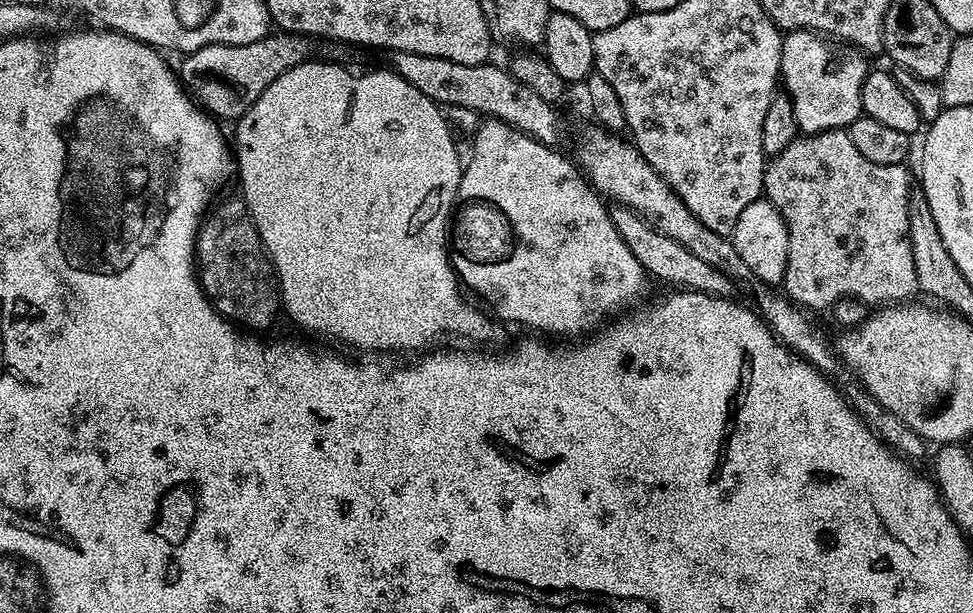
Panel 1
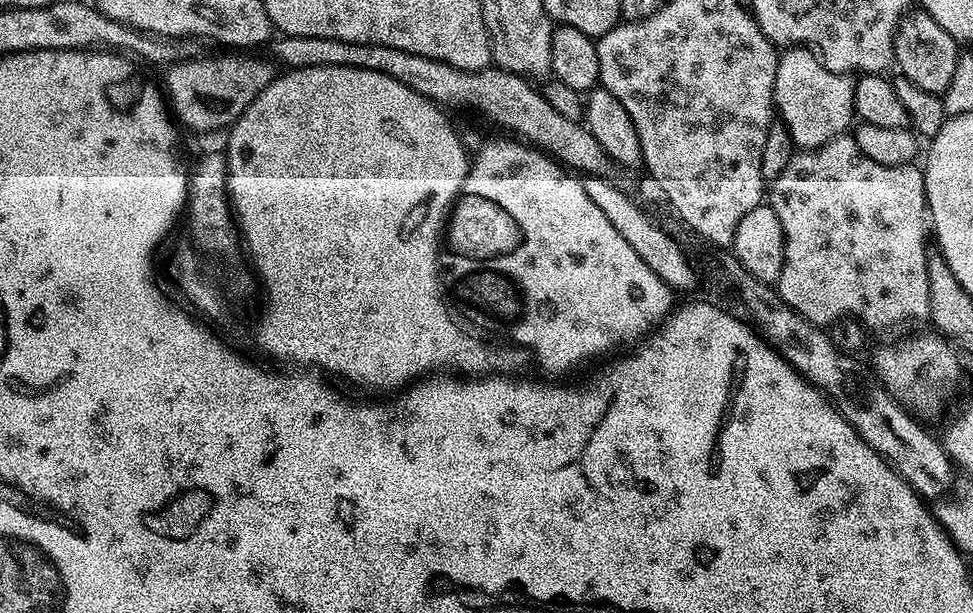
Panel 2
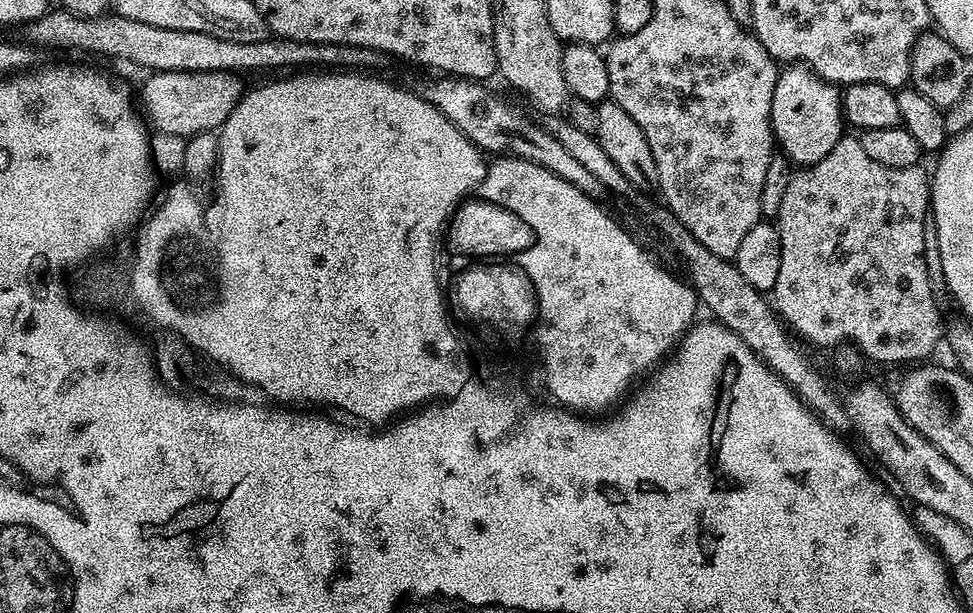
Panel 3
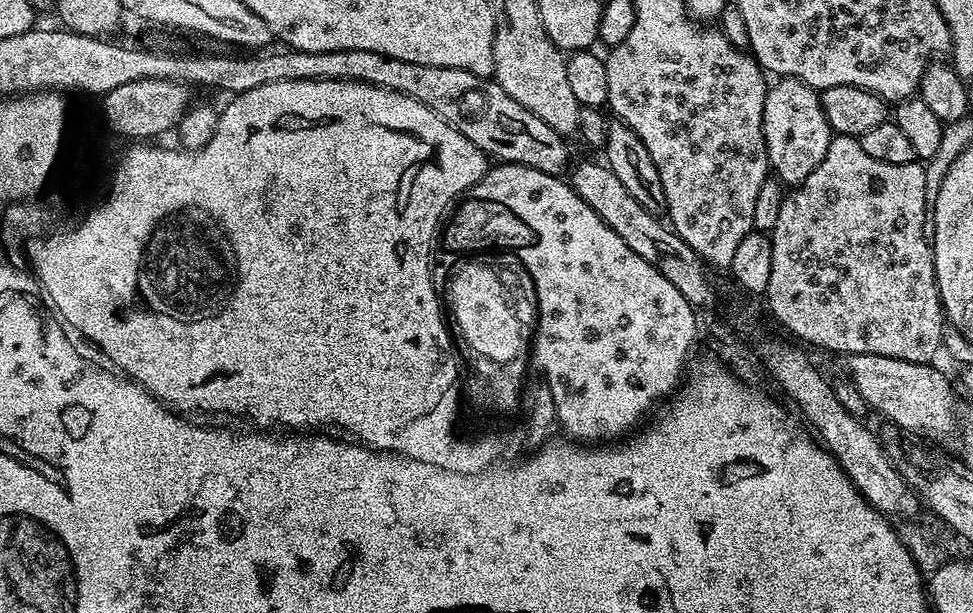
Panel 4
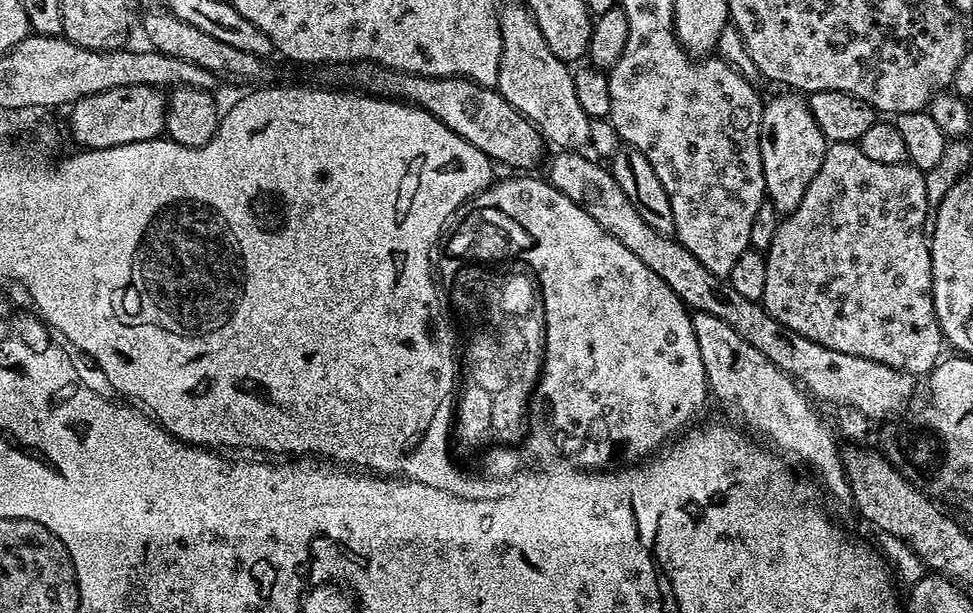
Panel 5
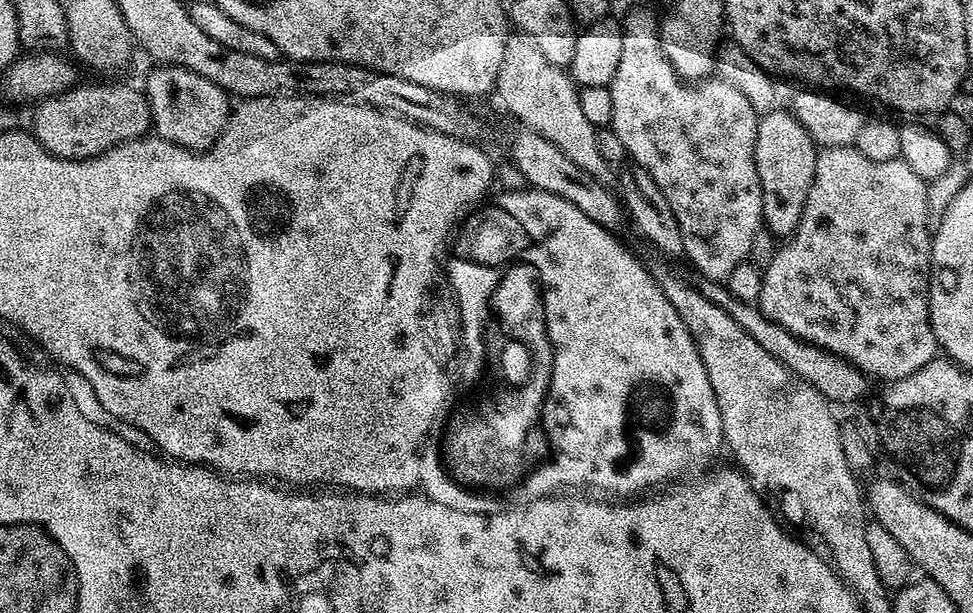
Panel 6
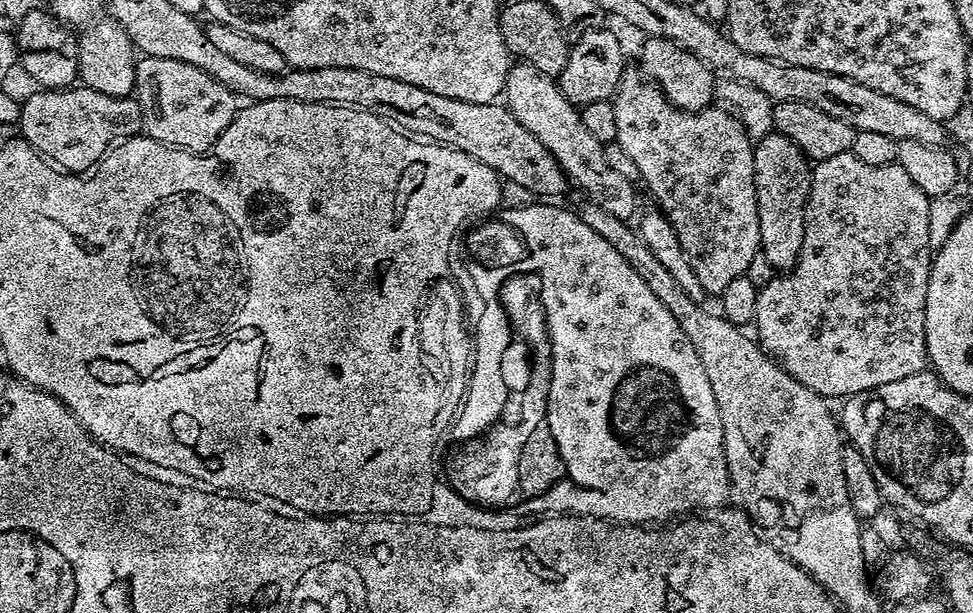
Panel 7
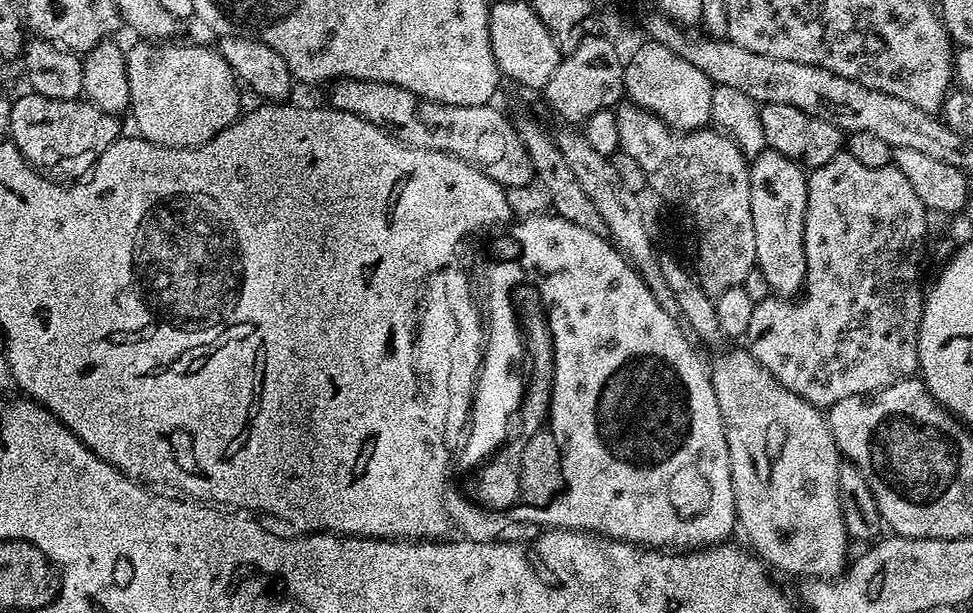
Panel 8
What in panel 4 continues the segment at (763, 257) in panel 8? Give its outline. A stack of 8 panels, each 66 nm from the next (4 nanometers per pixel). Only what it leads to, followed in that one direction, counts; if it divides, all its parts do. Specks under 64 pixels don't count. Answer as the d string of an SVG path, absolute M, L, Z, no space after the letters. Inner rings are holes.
M780 78L775 83L769 87L764 103L764 141L768 166L784 186L799 186L803 180L810 178L814 166L826 158L826 150L834 133L822 110L817 89L791 78Z

